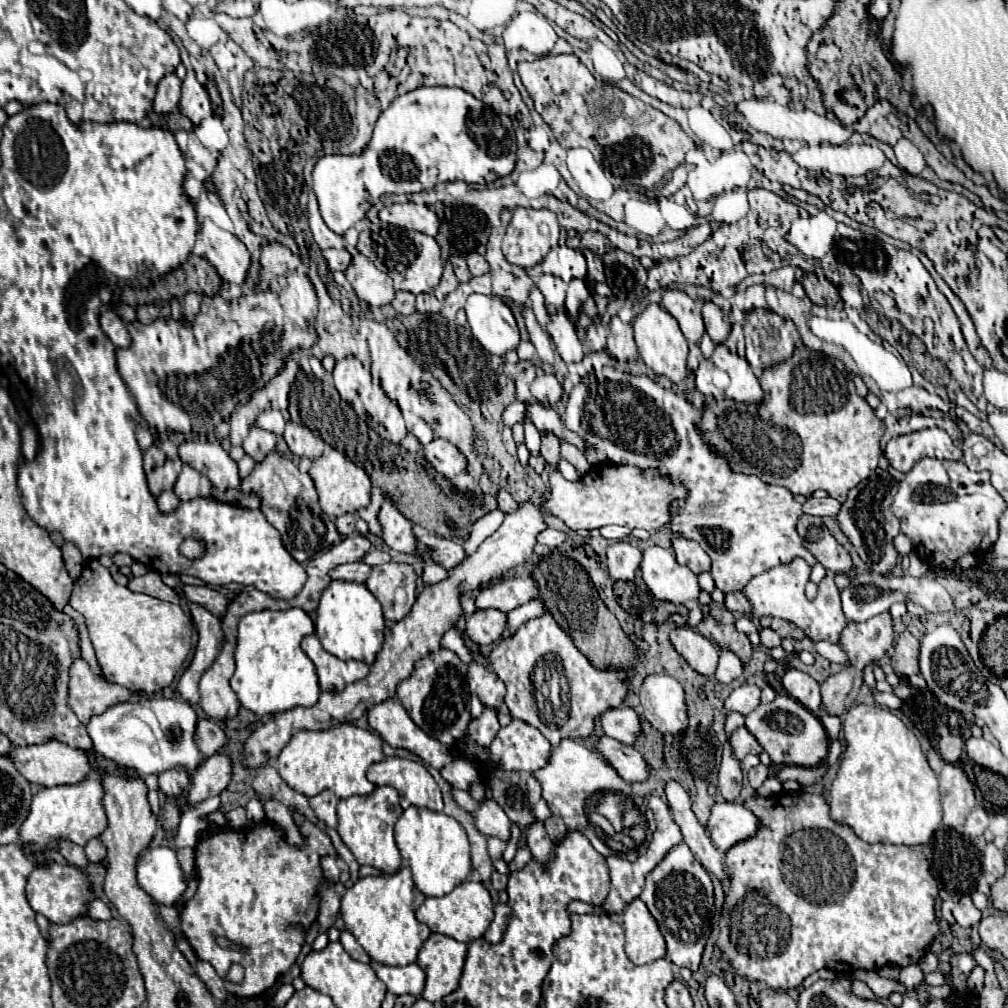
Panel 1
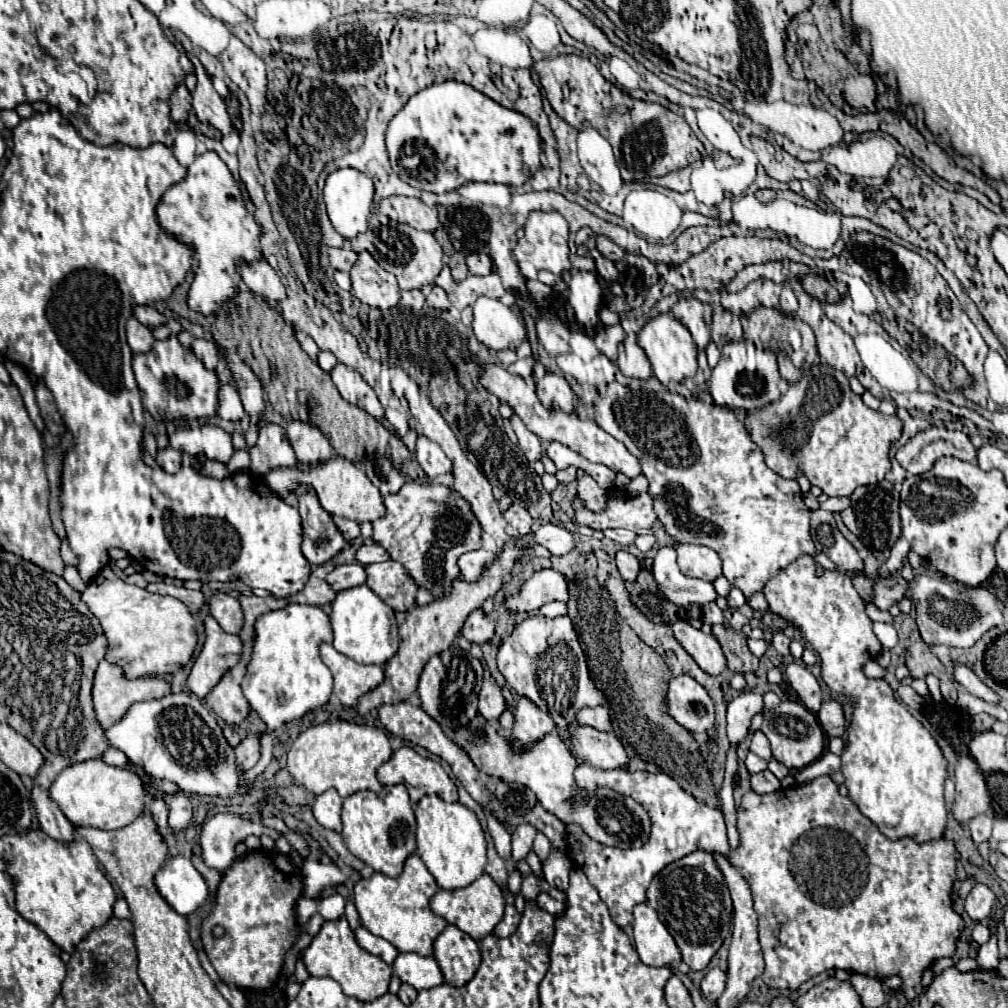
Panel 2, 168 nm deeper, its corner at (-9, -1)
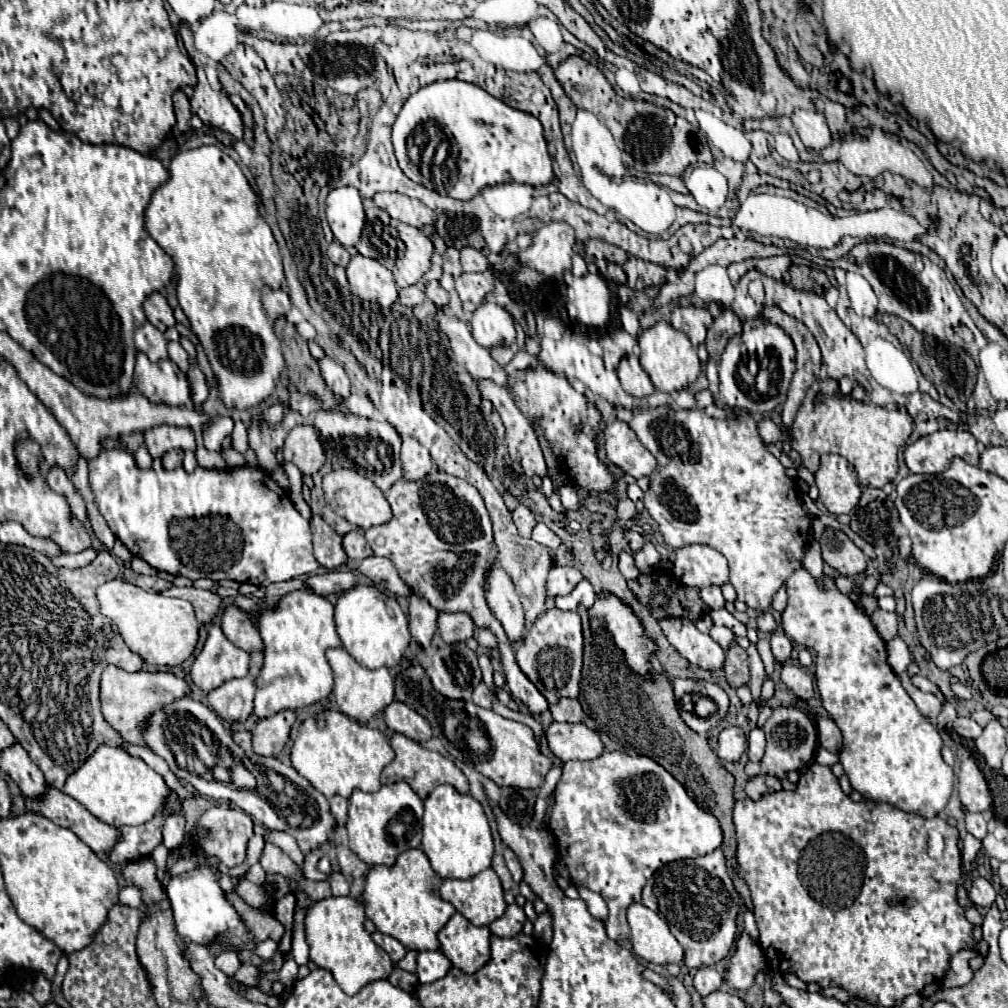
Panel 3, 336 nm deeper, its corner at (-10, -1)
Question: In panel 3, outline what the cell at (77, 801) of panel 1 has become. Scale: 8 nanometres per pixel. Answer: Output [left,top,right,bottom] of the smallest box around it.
[63,744,171,826]

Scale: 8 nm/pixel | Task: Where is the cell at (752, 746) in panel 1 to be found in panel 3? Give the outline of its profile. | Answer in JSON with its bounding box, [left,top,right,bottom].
[747,728,765,762]

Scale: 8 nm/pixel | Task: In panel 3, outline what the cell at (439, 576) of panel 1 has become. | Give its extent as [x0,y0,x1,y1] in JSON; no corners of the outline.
[409,594,437,650]

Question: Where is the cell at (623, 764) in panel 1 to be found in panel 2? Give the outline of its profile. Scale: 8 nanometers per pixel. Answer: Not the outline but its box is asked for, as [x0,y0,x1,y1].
[572,726,632,770]

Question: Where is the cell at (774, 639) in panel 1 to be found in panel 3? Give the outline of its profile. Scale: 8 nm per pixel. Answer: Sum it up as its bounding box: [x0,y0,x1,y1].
[771,632,791,662]

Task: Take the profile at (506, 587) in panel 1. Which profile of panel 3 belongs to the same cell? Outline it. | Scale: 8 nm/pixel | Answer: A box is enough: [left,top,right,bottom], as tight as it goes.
[547,566,583,596]

